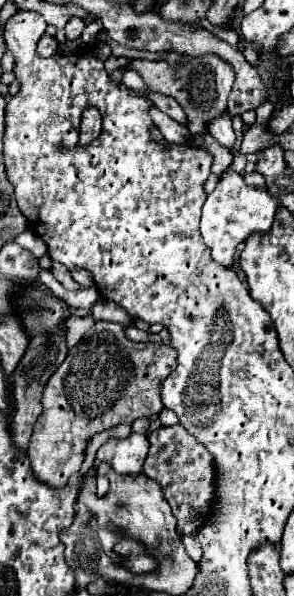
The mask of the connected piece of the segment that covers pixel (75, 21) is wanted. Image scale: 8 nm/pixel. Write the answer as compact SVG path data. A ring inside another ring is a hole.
M72 18L68 24L66 24L66 38L68 40L76 40L76 38L80 38L80 34L82 34L82 30L84 30L84 22L80 20L80 18Z

